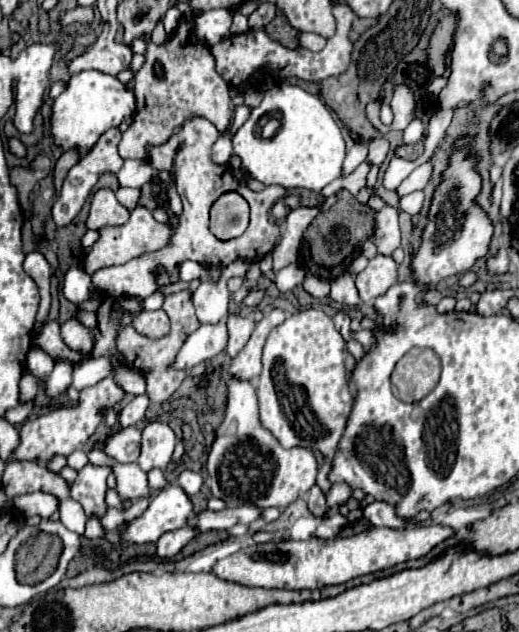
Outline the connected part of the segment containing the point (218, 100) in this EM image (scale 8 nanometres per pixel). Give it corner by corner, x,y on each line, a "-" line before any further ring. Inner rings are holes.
183,16
173,36
161,46
155,46
149,38
145,38
147,60
135,76
133,92
137,106
133,112
133,124
127,128
127,132
123,132
119,142
121,158
149,160
149,146
165,144
185,120
195,116
213,118
215,124
231,124
229,86
225,86
225,80
217,74
213,56
209,54
209,48
195,36
193,24
193,18
-
191,40
197,40
197,44

